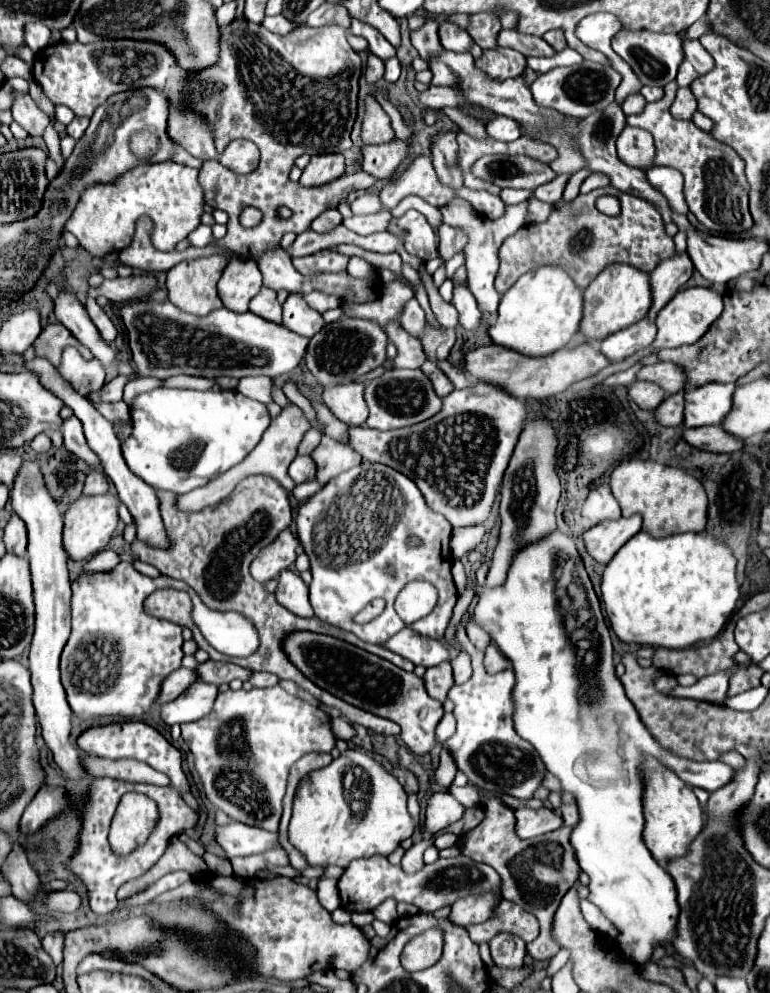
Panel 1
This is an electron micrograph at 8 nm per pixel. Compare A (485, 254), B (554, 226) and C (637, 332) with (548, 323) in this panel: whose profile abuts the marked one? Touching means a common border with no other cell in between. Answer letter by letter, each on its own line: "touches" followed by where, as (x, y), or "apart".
A: touches (498, 307)
B: touches (543, 265)
C: apart

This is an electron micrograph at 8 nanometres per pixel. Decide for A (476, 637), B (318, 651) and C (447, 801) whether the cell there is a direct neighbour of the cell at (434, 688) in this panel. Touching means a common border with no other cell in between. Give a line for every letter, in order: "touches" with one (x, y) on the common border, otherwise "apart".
A: apart
B: touches (428, 693)
C: apart

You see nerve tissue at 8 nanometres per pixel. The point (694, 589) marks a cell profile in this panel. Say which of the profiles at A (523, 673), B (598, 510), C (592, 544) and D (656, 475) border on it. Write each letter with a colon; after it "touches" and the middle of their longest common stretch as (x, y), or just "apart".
A: touches (602, 609)
B: apart
C: touches (623, 545)
D: touches (672, 534)

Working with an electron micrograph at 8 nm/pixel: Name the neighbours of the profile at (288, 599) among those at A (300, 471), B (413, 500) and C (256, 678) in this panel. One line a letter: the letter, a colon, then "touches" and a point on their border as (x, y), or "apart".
A: apart
B: touches (309, 600)
C: apart

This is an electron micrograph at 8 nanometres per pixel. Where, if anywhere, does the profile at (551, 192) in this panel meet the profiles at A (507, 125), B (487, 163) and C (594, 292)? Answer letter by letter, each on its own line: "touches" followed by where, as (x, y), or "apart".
A: apart
B: touches (545, 183)
C: apart

